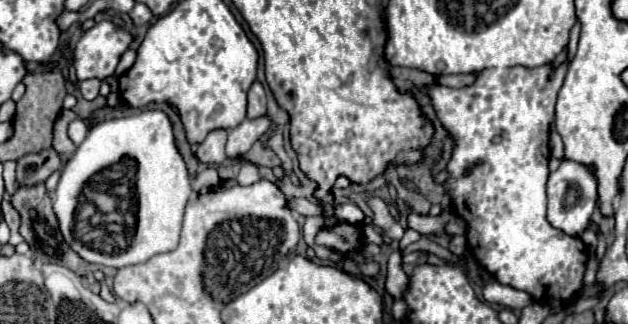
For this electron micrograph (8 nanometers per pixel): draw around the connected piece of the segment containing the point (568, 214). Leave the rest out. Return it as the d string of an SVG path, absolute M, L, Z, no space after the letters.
M557 131L551 133L549 146L552 157L558 158L561 165L553 173L549 173L549 181L547 181L547 199L549 199L549 203L547 203L547 221L555 229L567 233L569 237L581 237L583 231L589 227L591 215L597 207L597 181L593 179L593 173L589 171L589 167L564 159L563 141L557 135Z

